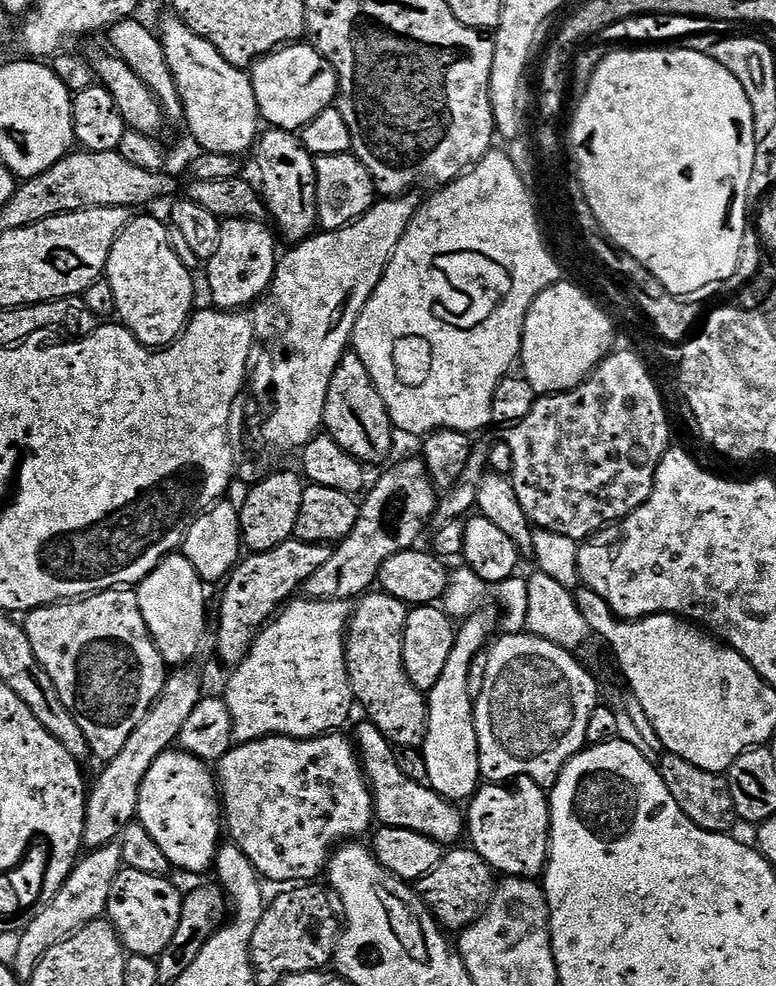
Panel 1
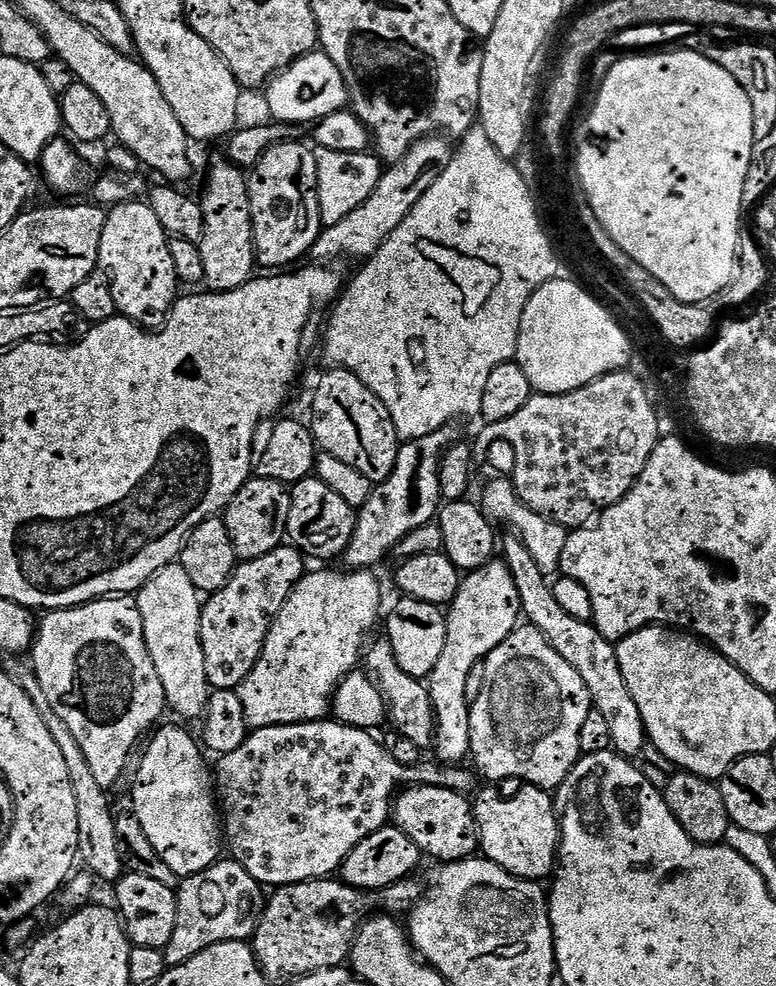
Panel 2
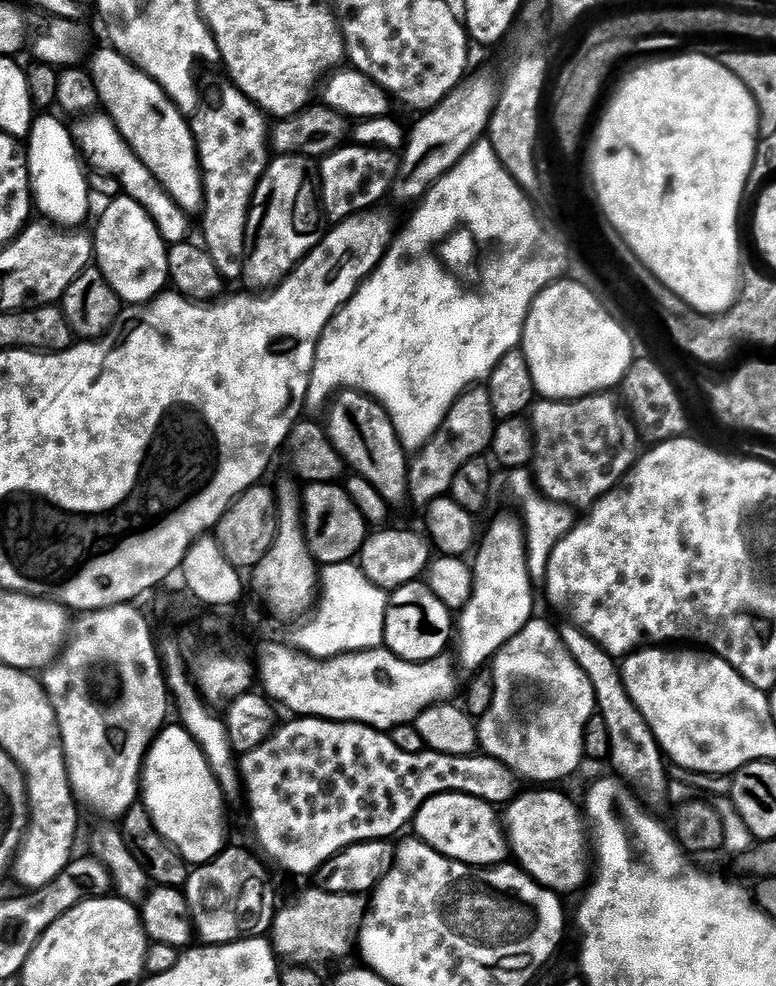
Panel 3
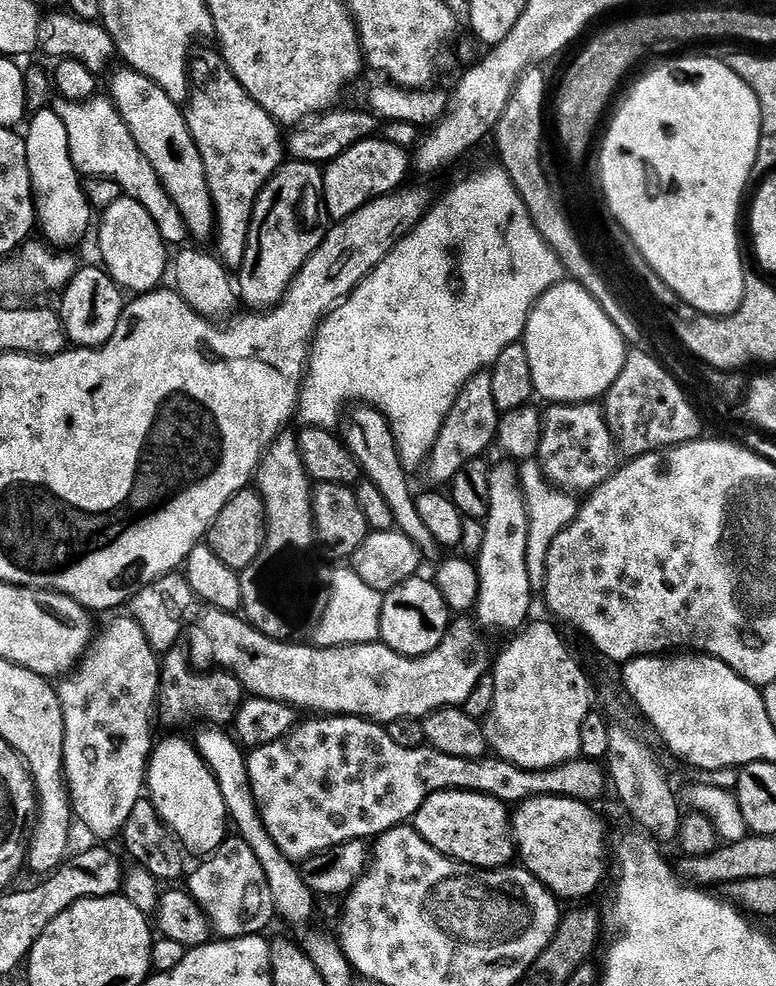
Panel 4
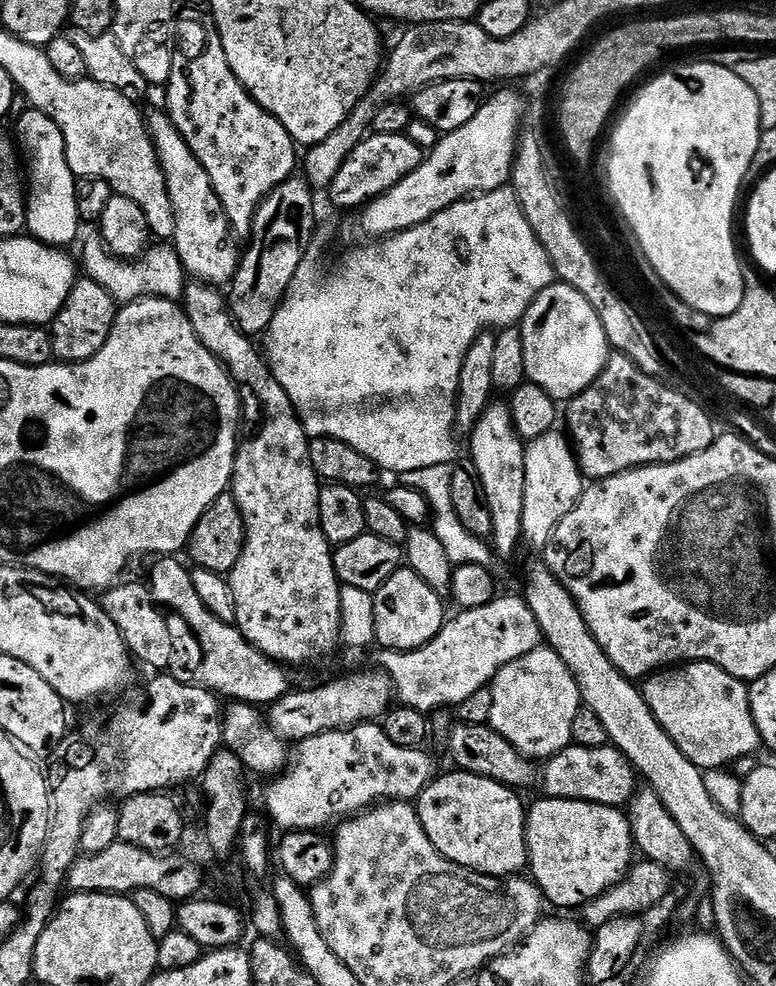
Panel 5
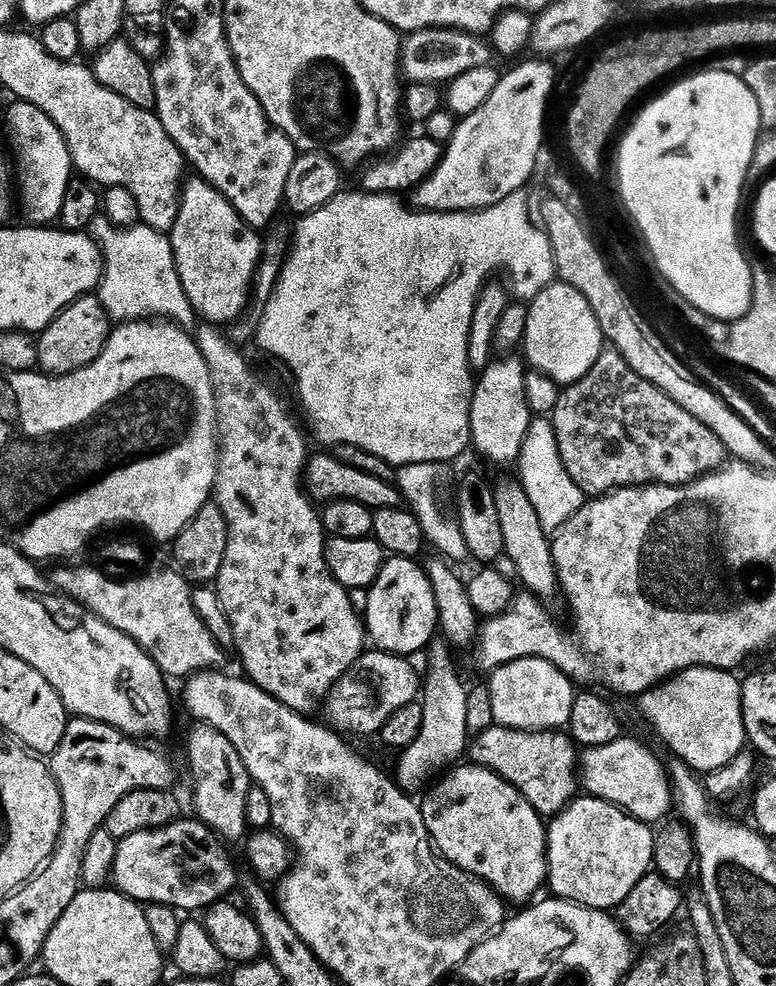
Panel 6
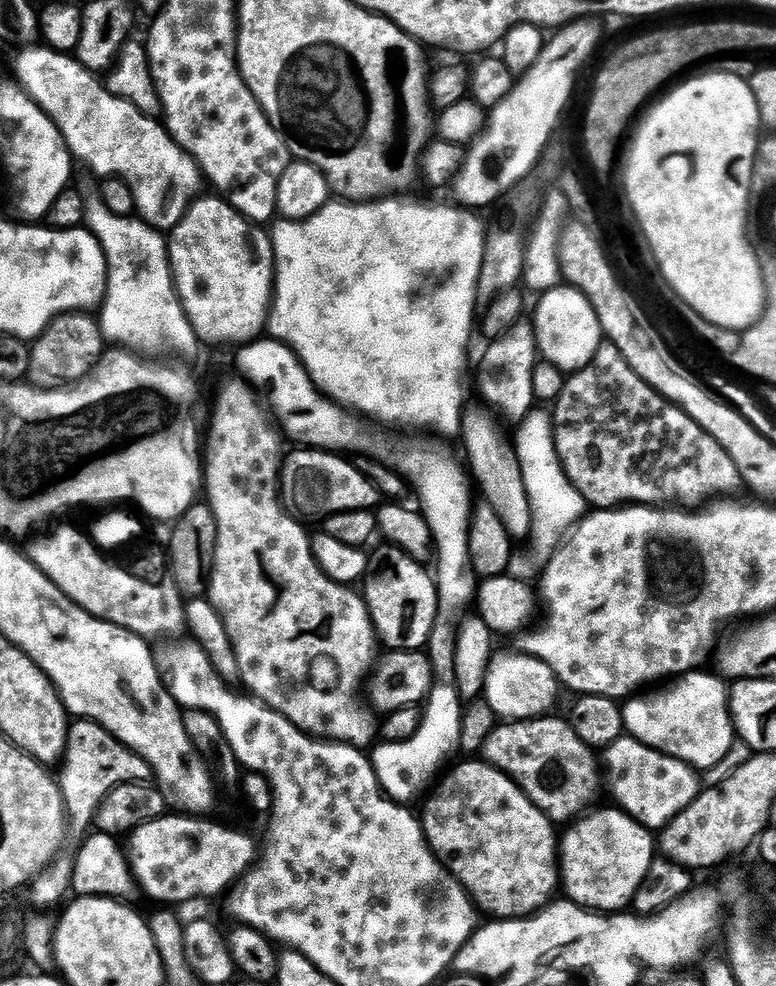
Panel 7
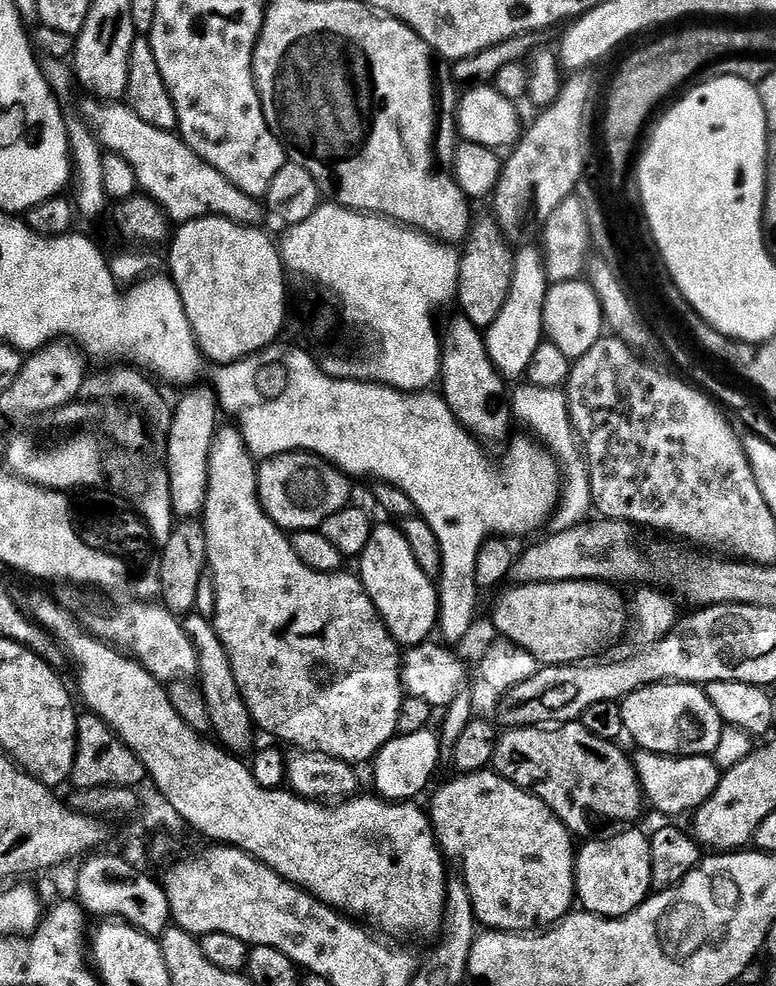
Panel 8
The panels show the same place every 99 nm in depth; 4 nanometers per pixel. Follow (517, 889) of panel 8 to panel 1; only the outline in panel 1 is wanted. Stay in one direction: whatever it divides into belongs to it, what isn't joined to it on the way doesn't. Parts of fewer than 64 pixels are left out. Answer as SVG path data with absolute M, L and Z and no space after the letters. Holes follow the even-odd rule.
M383 747L370 753L368 760L366 756L366 775L372 789L372 803L376 806L375 819L385 828L414 830L442 846L455 845L455 840L466 832L465 813L461 809L459 812L453 801L439 796L427 783L406 778L396 761L397 753L391 747Z

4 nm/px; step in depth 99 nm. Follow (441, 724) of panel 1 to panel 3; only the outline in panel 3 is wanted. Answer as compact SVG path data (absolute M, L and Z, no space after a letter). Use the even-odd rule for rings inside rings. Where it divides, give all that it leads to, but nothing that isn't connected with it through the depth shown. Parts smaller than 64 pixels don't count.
M496 520L488 528L488 533L481 535L478 547L475 549L474 557L470 567L472 570L472 593L470 600L464 608L458 612L458 644L460 640L460 664L464 668L480 670L485 667L499 652L500 647L514 634L518 634L528 621L533 619L532 612L532 585L534 579L528 572L528 554L525 544L525 529L519 523L512 520Z

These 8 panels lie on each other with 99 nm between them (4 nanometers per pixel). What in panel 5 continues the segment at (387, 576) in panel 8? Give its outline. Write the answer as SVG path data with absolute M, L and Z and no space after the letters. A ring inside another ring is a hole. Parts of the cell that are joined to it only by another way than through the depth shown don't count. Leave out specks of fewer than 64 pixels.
M402 566L374 594L376 644L393 652L413 652L429 644L446 623L445 601L407 566Z

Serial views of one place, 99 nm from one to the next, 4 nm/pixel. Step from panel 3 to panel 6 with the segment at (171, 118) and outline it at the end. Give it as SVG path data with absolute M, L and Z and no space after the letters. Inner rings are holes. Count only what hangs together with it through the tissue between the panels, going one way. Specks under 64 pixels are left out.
M199 178L190 180L183 185L180 213L170 233L178 278L182 278L182 290L186 290L186 298L190 298L190 306L201 321L217 326L235 320L237 323L254 292L262 236L241 218L213 184Z

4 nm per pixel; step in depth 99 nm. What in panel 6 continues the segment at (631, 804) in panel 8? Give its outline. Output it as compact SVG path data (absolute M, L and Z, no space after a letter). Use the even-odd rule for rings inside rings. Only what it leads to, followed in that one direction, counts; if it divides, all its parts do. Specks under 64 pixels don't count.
M493 726L470 740L471 763L489 768L514 786L542 818L557 816L578 796L578 748L567 735L556 732L519 732Z

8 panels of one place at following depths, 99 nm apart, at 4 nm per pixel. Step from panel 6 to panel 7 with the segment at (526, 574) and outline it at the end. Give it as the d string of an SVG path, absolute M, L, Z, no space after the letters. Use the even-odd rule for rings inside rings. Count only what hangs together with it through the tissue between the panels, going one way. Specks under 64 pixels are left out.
M465 407L462 415L462 441L464 440L464 448L468 451L466 464L471 479L478 492L480 487L480 492L484 495L481 496L483 503L494 506L494 514L502 518L502 526L506 526L508 533L513 538L527 537L531 530L531 508L518 454L513 448L513 441L508 436L504 437L504 432L500 429L501 421L487 407L481 407Z

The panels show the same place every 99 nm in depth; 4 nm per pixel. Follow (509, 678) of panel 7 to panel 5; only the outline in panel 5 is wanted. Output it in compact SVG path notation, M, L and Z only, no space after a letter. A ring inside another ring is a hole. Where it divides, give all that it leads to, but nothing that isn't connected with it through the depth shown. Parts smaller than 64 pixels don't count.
M541 646L510 662L498 673L490 685L494 694L494 710L490 710L488 724L495 732L502 734L506 742L510 742L519 750L522 756L527 756L536 762L544 762L557 756L563 748L572 744L572 731L574 730L574 714L582 706L580 691L562 658L554 654L554 650Z

